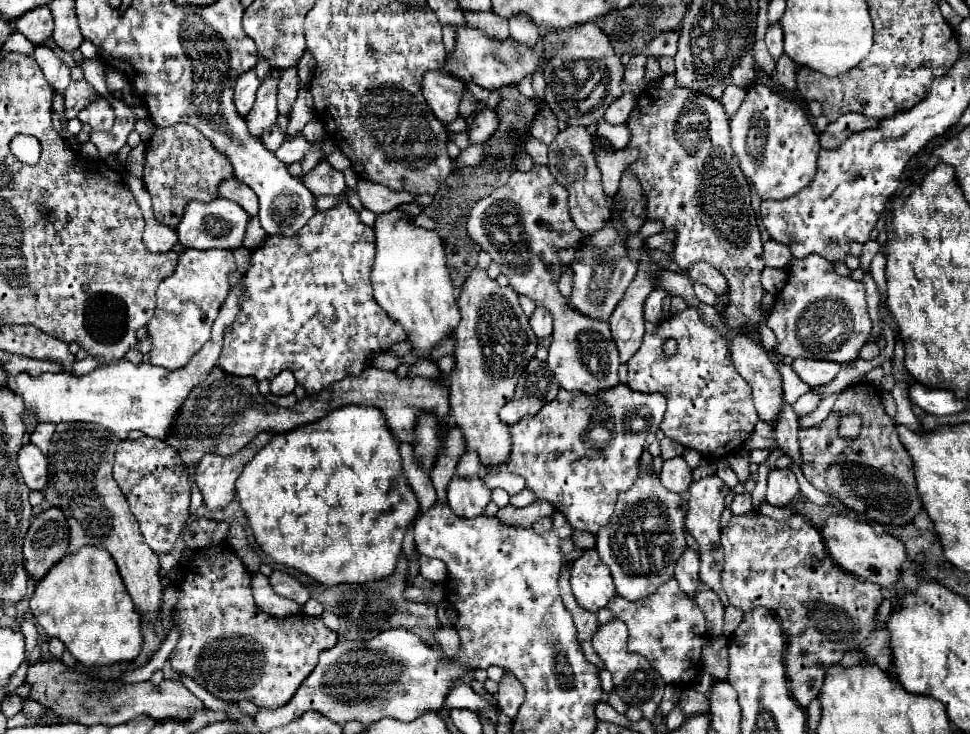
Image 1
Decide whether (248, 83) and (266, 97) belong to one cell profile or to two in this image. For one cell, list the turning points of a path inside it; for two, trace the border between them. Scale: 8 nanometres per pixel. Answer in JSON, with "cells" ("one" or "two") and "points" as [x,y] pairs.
{"cells":"two","points":[[245,118],[249,116],[250,111],[254,108],[256,93],[258,87],[260,86],[261,80]]}

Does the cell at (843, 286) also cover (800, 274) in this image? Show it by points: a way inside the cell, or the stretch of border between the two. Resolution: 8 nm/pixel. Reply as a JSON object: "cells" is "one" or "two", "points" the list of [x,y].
{"cells":"one","points":[[841,286]]}

